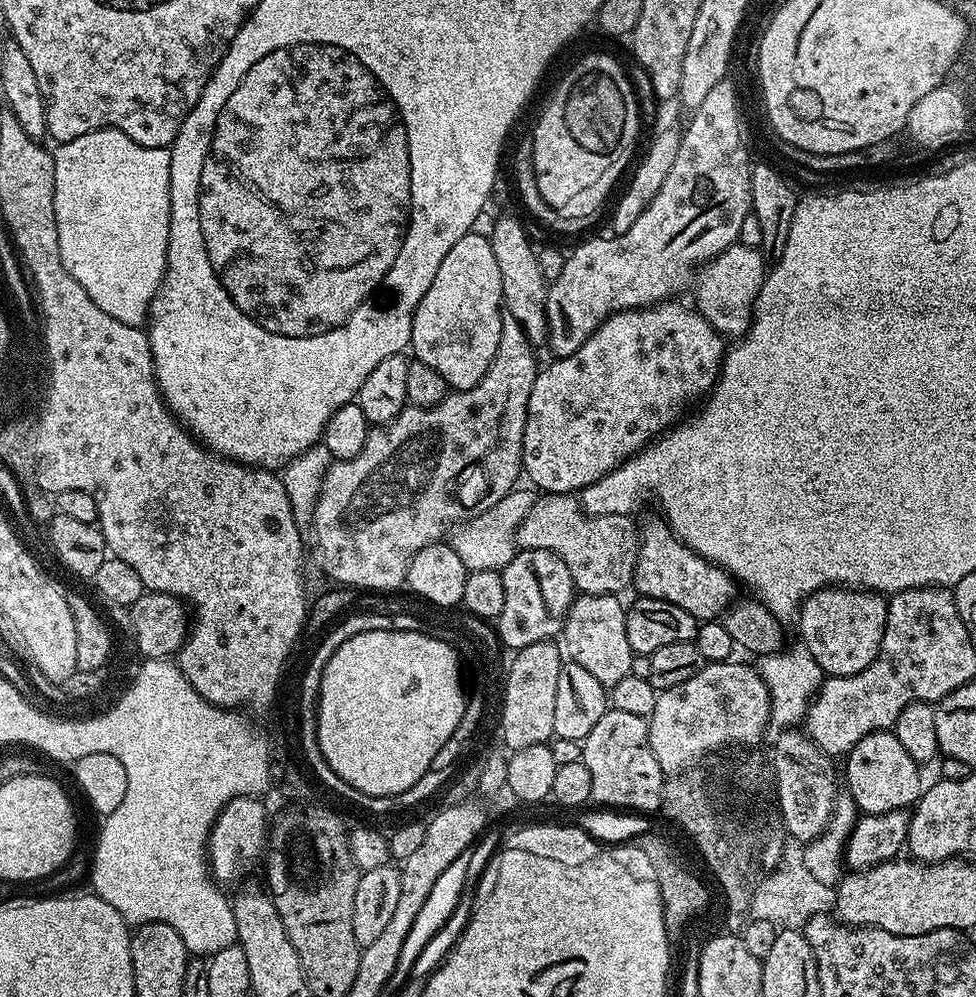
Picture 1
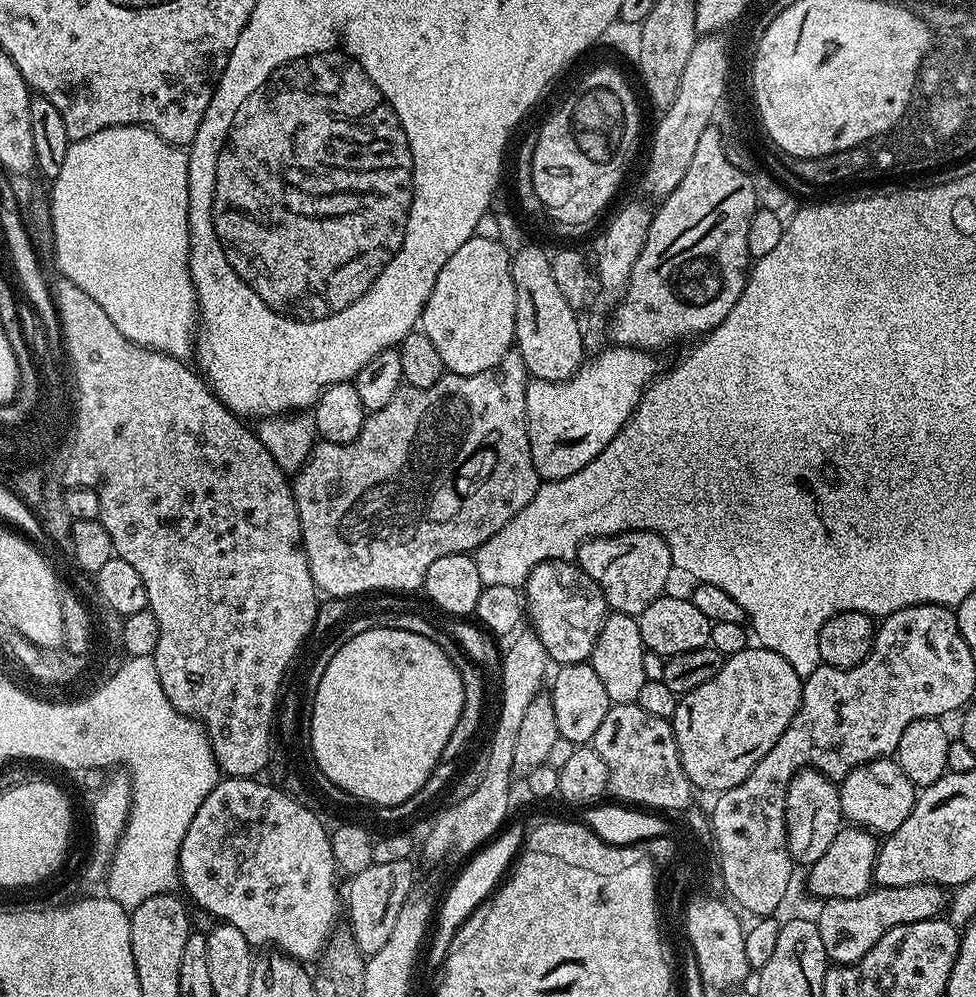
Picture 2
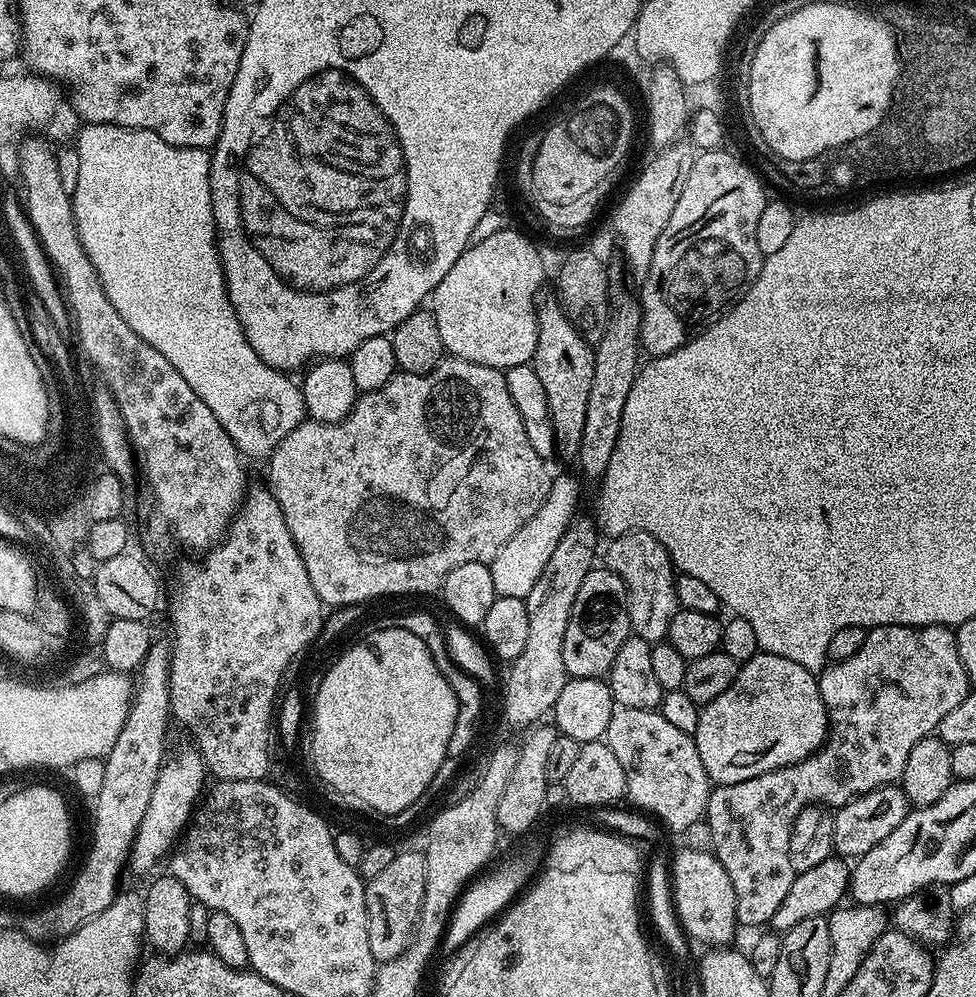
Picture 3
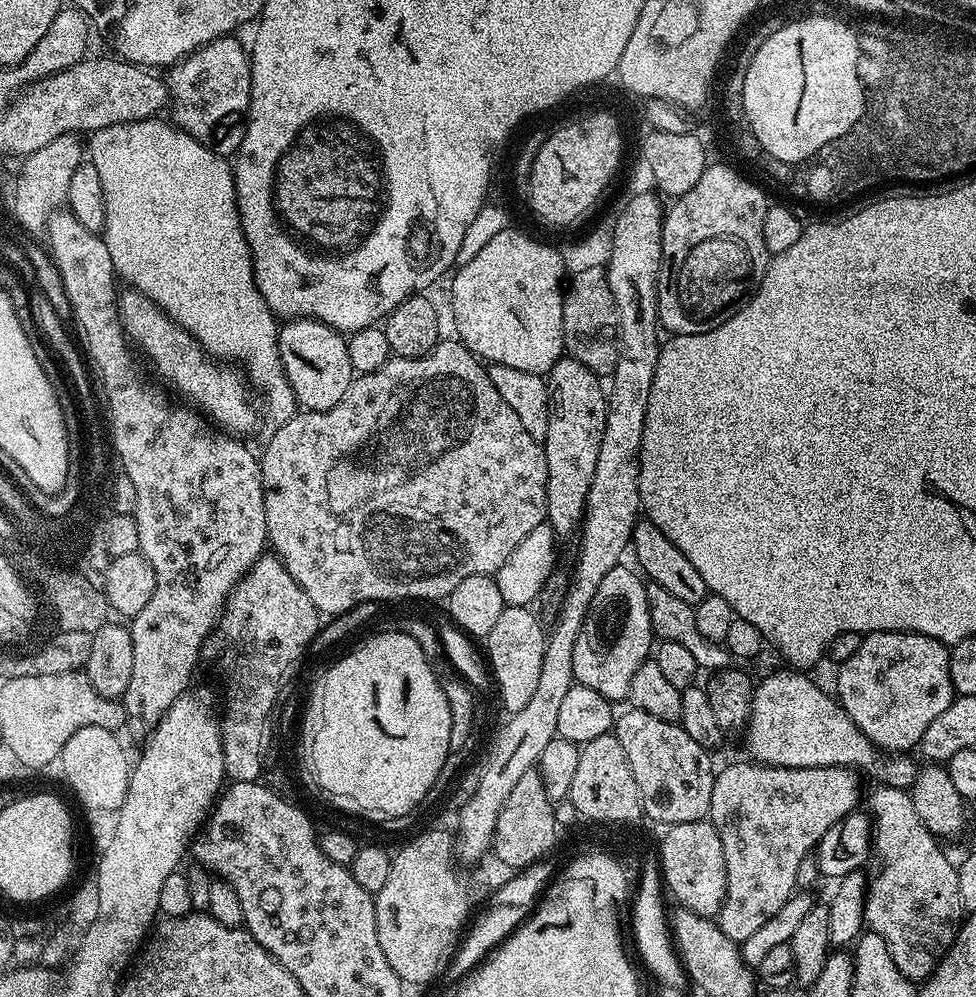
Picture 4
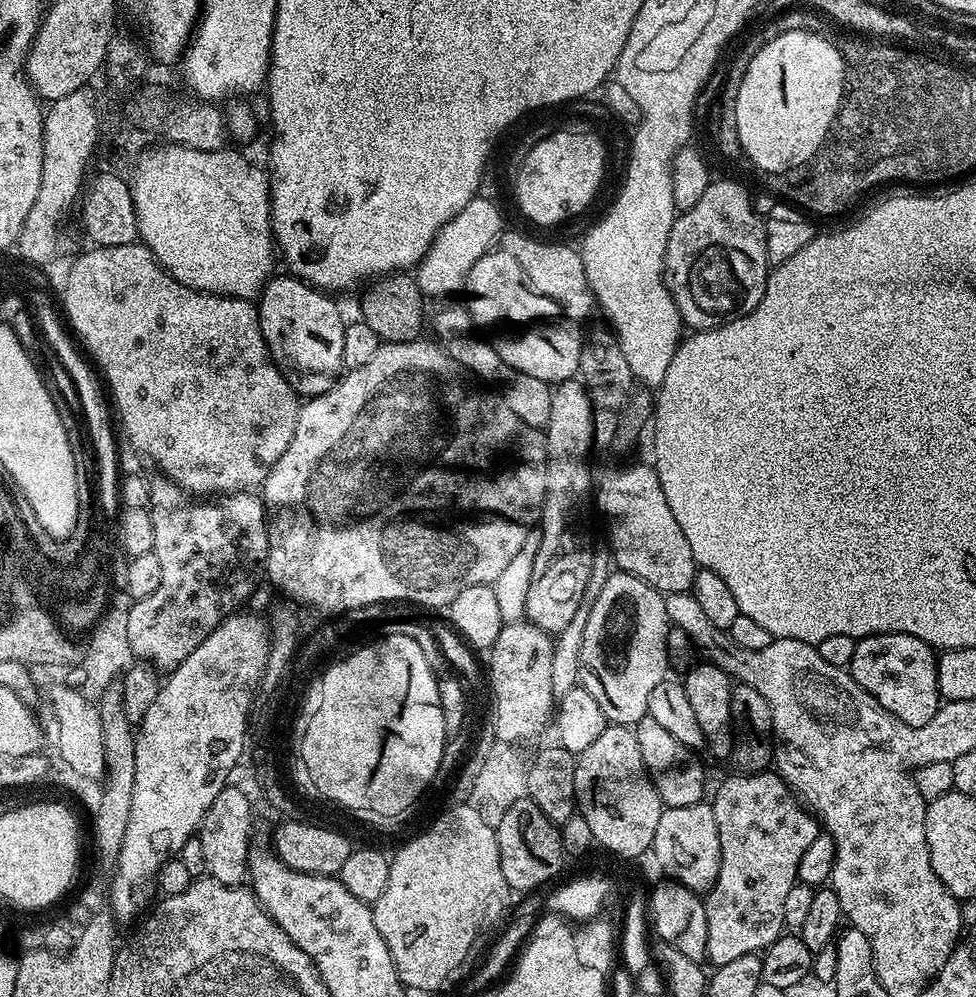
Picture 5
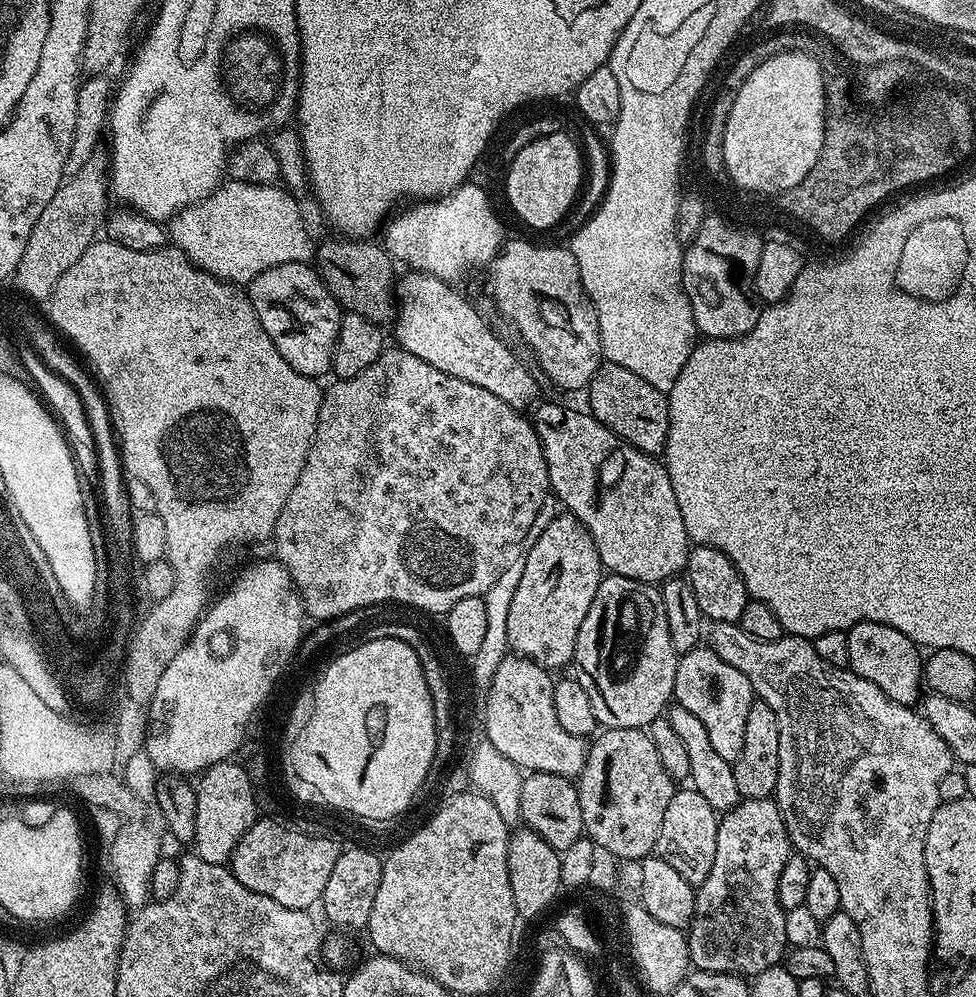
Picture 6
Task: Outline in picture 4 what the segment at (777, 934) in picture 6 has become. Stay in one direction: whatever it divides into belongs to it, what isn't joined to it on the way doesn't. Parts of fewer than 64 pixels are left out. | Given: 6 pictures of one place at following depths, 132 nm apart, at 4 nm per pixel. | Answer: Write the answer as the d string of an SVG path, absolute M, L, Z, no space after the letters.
M732 764L729 768L724 768L715 773L716 781L714 782L714 790L710 794L710 810L707 819L712 821L712 825L718 830L718 838L722 838L722 850L726 858L726 886L728 887L728 897L725 898L723 906L720 907L718 923L722 934L726 934L726 938L742 942L746 938L750 938L750 934L756 933L766 922L770 922L770 918L774 918L774 914L778 914L778 910L782 910L782 906L786 906L788 899L797 891L796 879L798 878L798 866L802 866L802 862L819 844L822 834L826 834L826 830L830 830L830 826L834 826L839 820L849 816L851 812L857 811L859 802L862 800L862 792L860 796L860 780L853 769L839 768L838 766L830 766L829 768L778 768L769 767L767 770L756 770L753 776L744 776L744 768L740 764Z

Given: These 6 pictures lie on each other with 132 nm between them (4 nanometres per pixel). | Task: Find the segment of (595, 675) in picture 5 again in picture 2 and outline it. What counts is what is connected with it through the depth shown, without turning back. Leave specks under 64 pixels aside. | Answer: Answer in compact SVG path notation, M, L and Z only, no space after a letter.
M543 560L538 566L534 566L534 570L530 570L528 579L522 585L522 595L526 601L527 619L532 619L531 627L538 634L553 665L583 664L591 661L596 639L609 618L610 609L606 602L606 594L602 594L598 582L594 582L590 574L586 574L575 563L567 560Z

